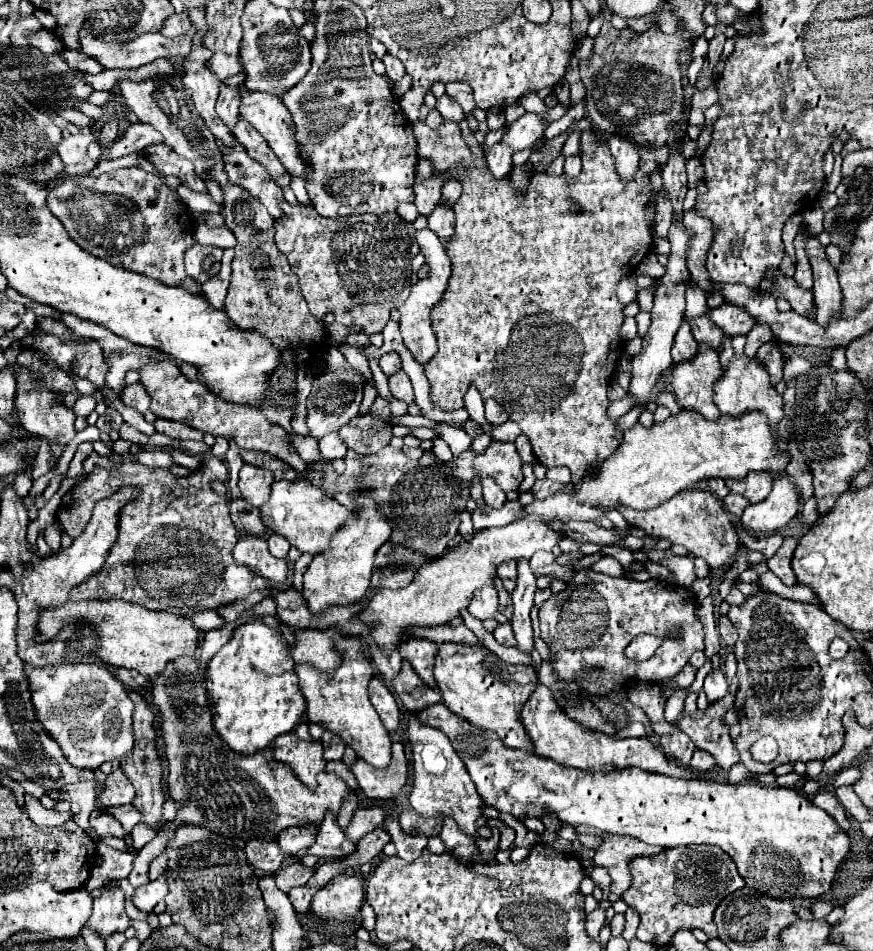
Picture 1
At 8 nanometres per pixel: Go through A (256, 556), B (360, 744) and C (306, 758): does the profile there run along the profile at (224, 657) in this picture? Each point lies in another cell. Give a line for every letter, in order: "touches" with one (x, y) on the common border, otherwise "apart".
A: apart
B: touches (301, 690)
C: touches (279, 735)

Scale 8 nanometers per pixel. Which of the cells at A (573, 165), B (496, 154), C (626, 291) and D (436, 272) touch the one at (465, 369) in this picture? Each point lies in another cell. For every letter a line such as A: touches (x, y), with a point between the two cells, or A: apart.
A: touches (581, 169)
B: touches (496, 176)
C: touches (618, 284)
D: touches (437, 305)

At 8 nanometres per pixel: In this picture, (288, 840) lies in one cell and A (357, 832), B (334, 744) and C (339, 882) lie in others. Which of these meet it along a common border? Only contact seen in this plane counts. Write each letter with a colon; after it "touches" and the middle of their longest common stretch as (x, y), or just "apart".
A: apart
B: apart
C: apart

